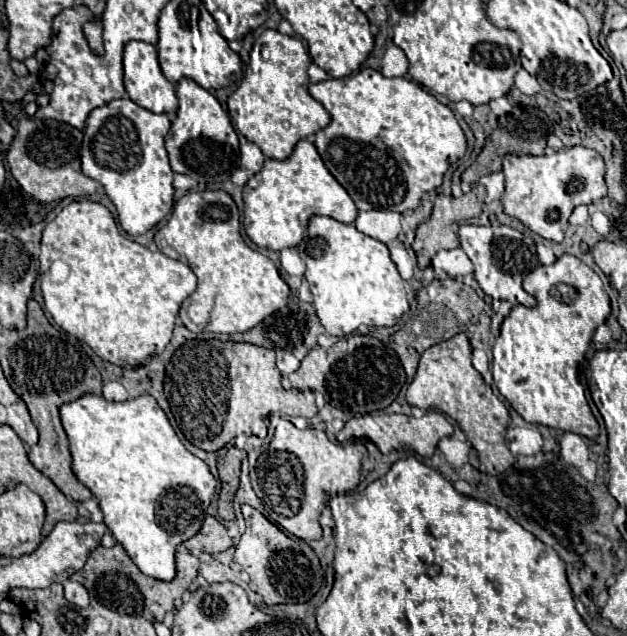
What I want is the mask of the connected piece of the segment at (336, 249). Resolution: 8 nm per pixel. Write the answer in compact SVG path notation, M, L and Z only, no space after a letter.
M312 217L298 245L298 253L306 263L306 279L314 297L316 315L330 335L344 337L360 325L394 327L408 313L404 281L390 259L388 247L360 233L354 225L340 223L332 217Z

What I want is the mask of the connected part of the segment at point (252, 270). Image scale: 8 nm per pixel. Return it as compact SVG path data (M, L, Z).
M190 191L176 205L166 225L162 225L154 235L160 251L172 259L188 263L198 277L196 291L182 303L180 319L190 331L210 331L210 333L242 333L256 327L262 319L282 309L288 301L290 287L280 277L278 267L260 251L250 249L240 235L240 211L234 199L226 191Z

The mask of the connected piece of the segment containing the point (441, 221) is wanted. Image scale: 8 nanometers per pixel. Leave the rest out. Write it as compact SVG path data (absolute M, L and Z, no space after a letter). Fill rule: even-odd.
M472 189L470 193L462 197L452 195L438 195L432 207L432 215L428 221L424 221L418 231L416 239L422 241L424 249L434 255L440 249L454 249L458 247L458 235L454 227L460 221L466 221L470 217L478 217L484 205L482 189Z

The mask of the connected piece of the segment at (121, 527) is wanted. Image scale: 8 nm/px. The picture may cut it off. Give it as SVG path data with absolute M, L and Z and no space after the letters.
M86 393L76 401L64 403L60 407L60 419L70 441L72 469L100 501L106 527L114 533L116 541L126 547L126 553L142 573L160 581L174 579L174 549L198 533L218 485L208 465L184 447L166 413L152 395L140 395L136 399L116 403L106 401L102 395Z

